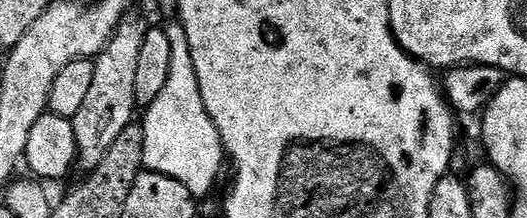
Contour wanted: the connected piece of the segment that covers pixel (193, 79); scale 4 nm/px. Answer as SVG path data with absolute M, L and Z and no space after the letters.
M171 24L166 26L169 47L173 47L169 79L161 95L146 106L144 113L147 114L141 117L145 135L143 163L152 173L177 179L177 183L189 187L192 197L202 199L210 195L223 165L225 169L225 150L209 111L205 111L205 99L201 99L201 87L197 83L197 71L193 67L193 55L189 51L185 31L182 24Z

